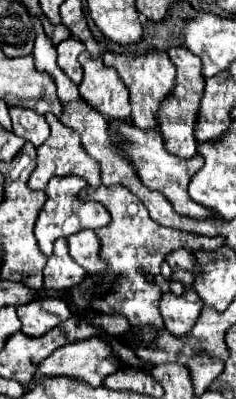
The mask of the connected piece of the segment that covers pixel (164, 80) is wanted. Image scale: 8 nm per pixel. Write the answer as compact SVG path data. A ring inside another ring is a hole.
M149 50L145 54L117 54L117 52L105 52L103 54L105 66L111 66L117 70L121 80L125 82L129 94L131 94L131 120L137 128L155 128L155 112L161 104L161 100L173 90L173 76L175 68L167 56L167 52L161 50Z

